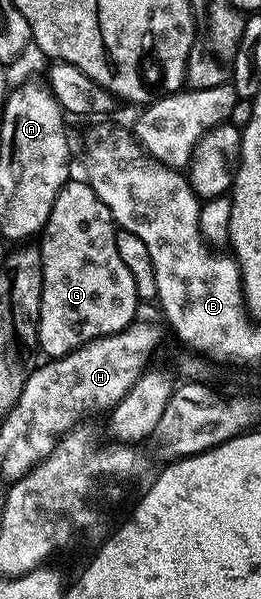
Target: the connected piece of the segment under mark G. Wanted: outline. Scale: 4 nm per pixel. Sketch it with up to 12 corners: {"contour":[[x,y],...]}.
{"contour":[[67,180],[40,234],[38,349],[124,331],[136,283],[110,208]]}

